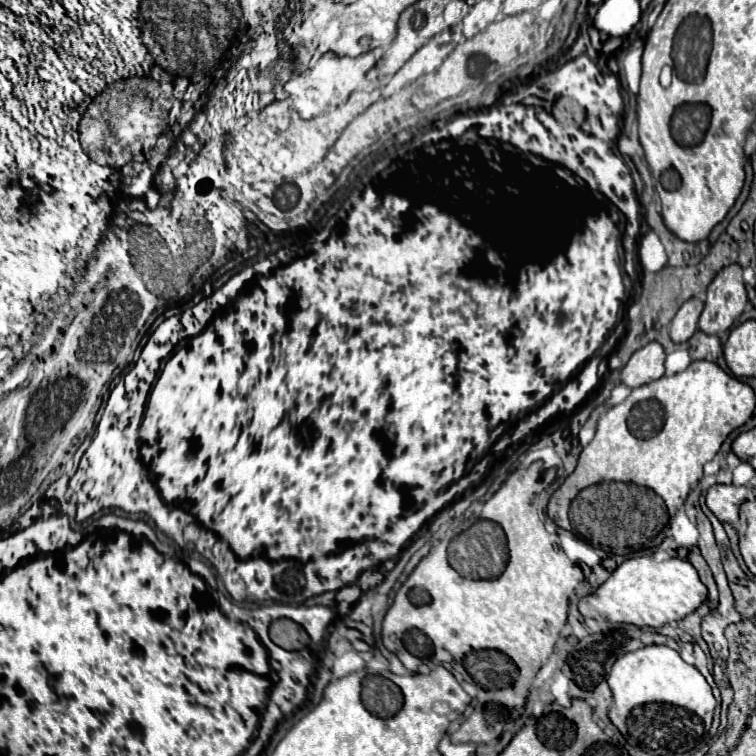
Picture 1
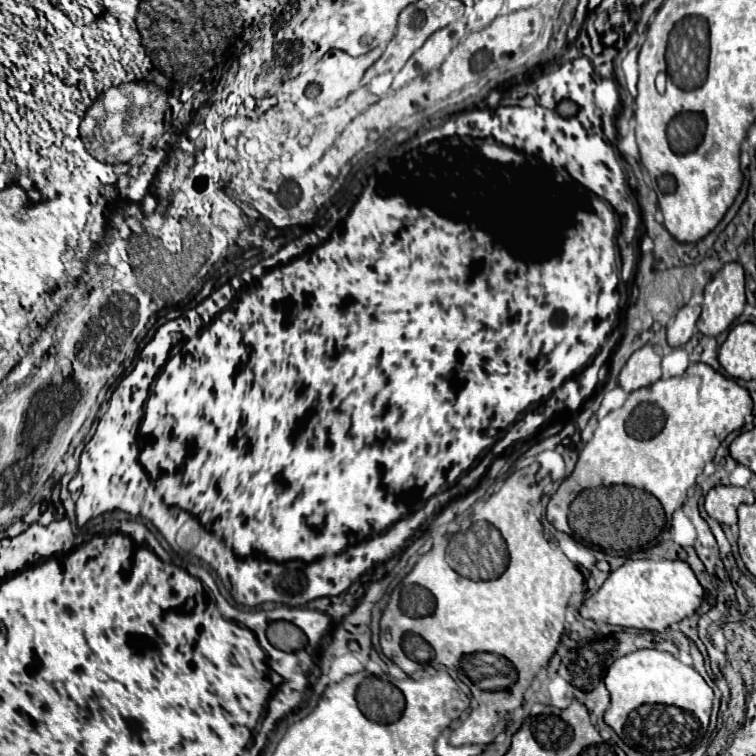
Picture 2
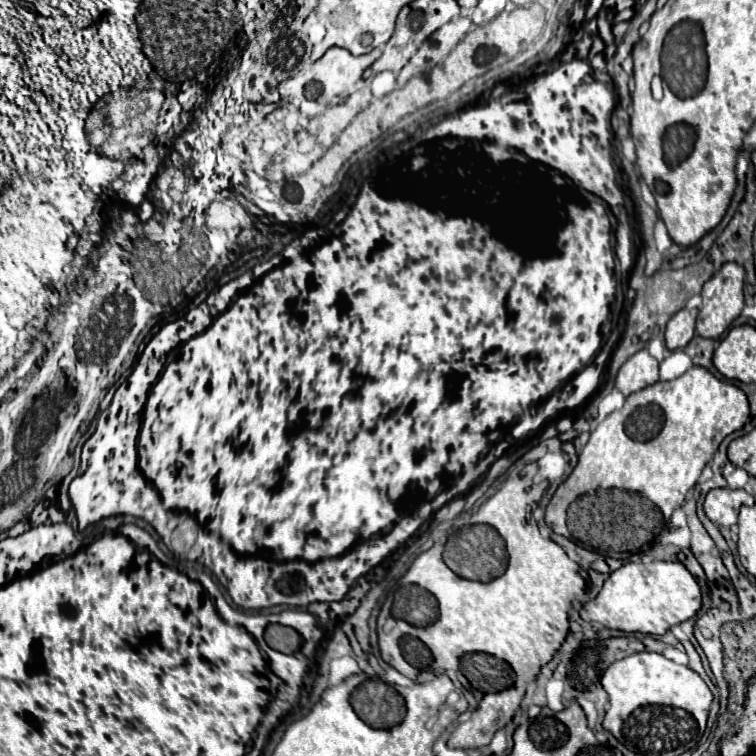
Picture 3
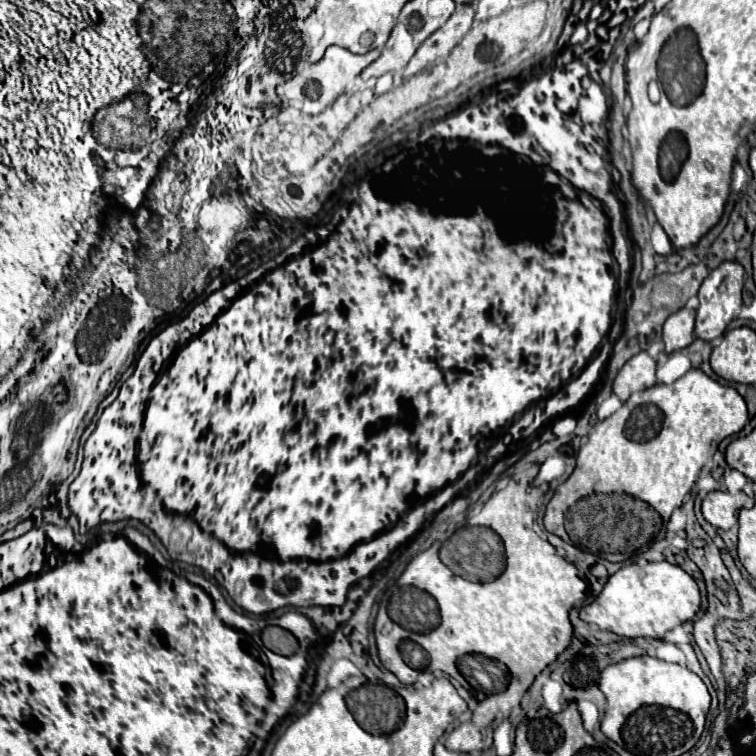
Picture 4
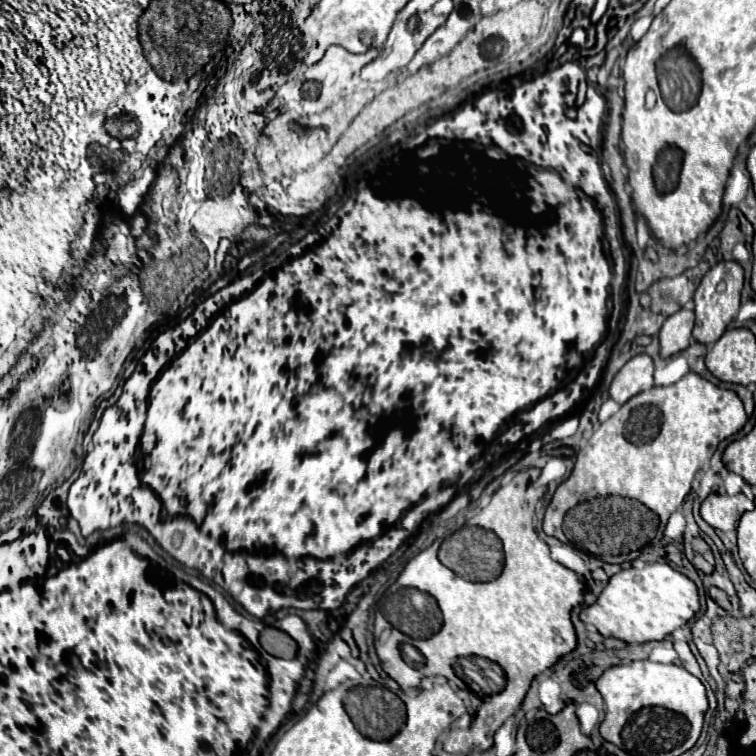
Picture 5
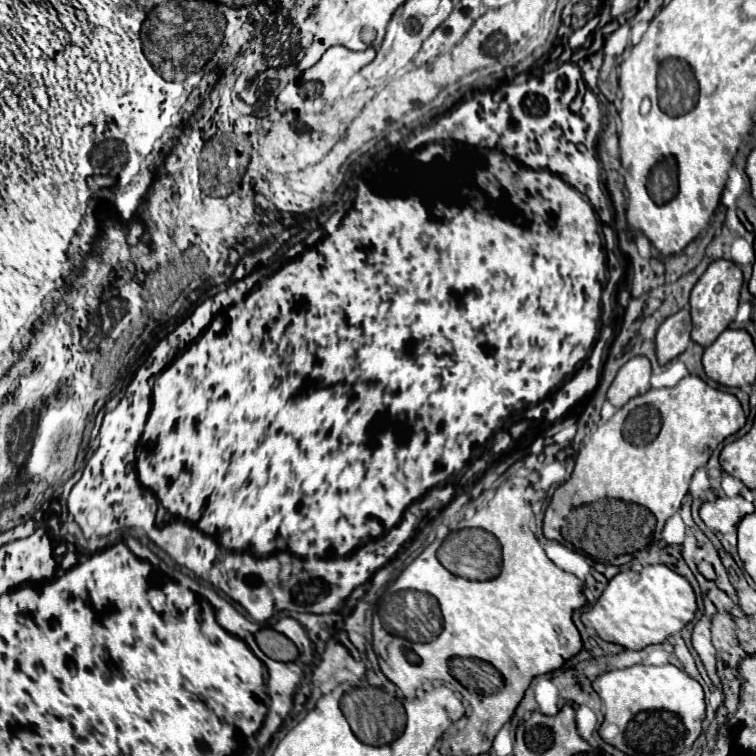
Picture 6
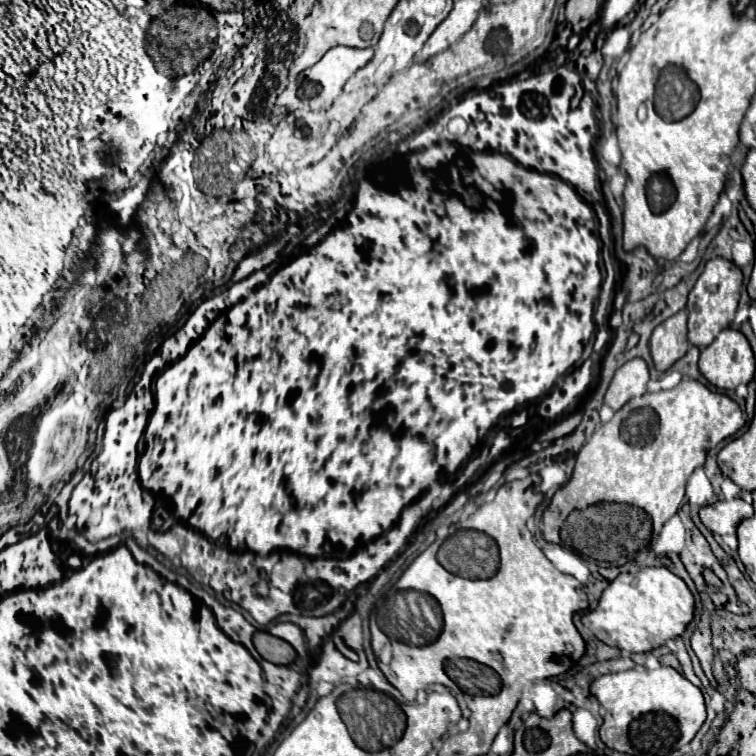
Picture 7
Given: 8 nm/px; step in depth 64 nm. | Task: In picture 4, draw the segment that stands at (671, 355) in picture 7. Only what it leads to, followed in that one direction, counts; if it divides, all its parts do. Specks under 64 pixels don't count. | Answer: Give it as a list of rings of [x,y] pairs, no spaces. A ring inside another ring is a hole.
[[[682,308],[682,310],[674,312],[664,322],[662,340],[666,346],[666,354],[686,348],[694,340],[694,310]]]

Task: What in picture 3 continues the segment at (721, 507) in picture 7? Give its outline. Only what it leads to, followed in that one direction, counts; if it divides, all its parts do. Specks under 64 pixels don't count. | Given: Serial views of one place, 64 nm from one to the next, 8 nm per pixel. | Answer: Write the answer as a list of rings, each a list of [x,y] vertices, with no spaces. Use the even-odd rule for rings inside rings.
[[[714,488],[708,492],[704,500],[704,512],[706,516],[718,524],[730,528],[738,522],[738,510],[740,506],[752,506],[754,498],[746,490],[730,490],[730,488]]]

